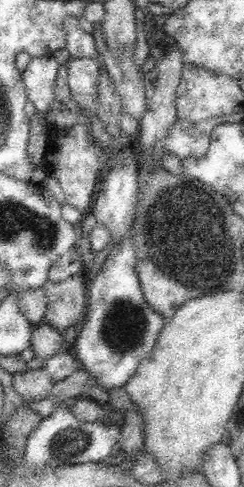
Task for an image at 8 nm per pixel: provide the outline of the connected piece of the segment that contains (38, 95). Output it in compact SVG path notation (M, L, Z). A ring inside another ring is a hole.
M51 55L32 57L20 76L20 82L28 97L38 111L49 112L55 98L55 81L59 63Z

